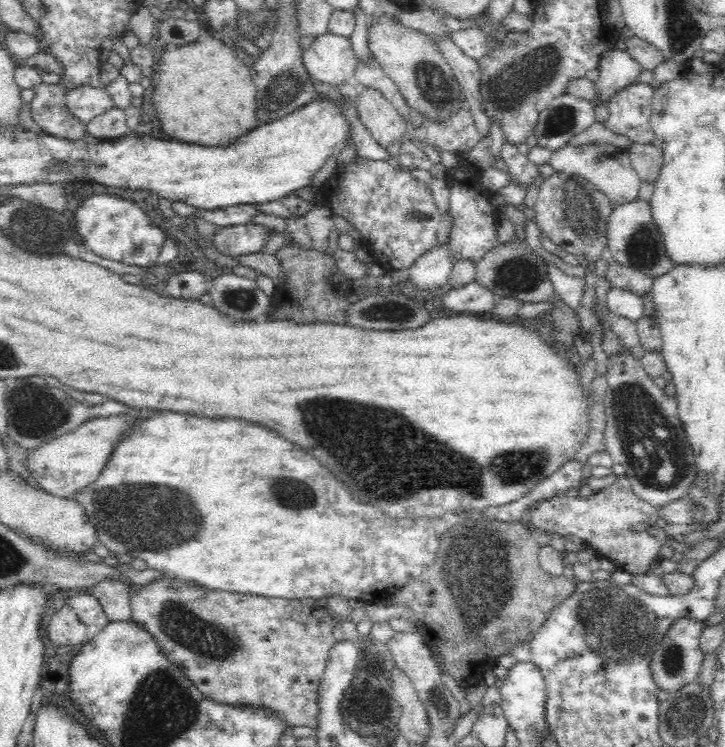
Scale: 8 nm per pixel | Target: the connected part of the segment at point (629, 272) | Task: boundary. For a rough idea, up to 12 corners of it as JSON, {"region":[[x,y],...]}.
{"region":[[610,260],[606,280],[639,295],[650,292],[654,277]]}

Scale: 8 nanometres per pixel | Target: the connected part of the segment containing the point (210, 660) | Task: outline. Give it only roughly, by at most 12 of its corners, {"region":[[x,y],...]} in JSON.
{"region":[[163,576],[131,618],[216,704],[314,730],[321,604]]}

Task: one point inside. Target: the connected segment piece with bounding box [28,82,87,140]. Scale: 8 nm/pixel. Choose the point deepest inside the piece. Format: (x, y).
(48, 107)

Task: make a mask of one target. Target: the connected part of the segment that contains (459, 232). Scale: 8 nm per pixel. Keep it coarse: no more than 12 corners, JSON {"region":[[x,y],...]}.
{"region":[[448,171],[452,263],[499,245],[498,196],[480,172]]}

